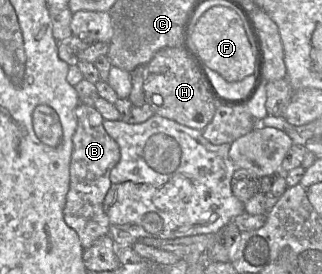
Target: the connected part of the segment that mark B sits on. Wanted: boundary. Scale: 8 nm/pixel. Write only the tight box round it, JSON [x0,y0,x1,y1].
[63,103,120,249]

